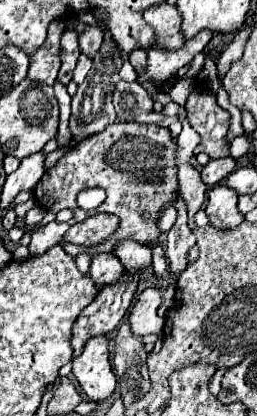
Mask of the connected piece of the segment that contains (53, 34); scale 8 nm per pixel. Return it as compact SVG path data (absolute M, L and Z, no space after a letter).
M56 19L48 25L46 41L34 55L30 55L30 67L28 67L30 79L54 85L58 69L60 69L58 51L60 51L60 35L64 33L64 29L66 29L66 25L62 19Z

